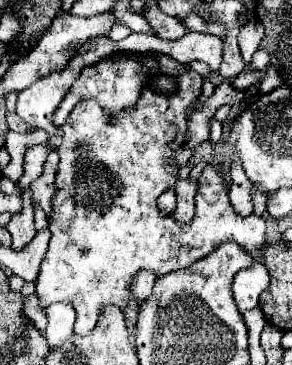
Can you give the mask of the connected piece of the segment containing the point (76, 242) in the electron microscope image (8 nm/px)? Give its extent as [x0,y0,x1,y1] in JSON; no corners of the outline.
[35,70,267,336]

